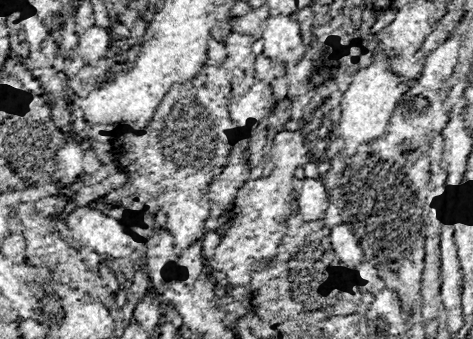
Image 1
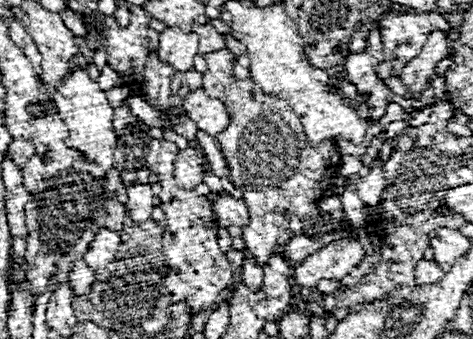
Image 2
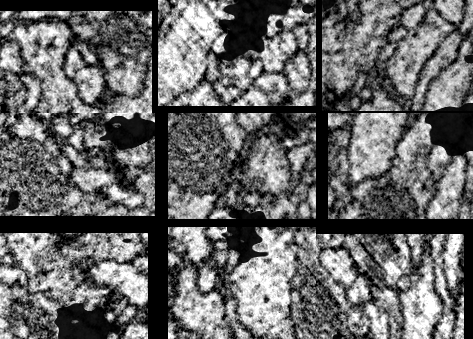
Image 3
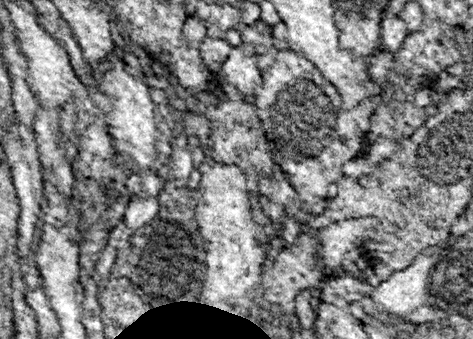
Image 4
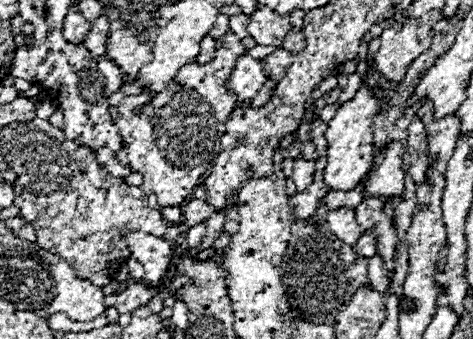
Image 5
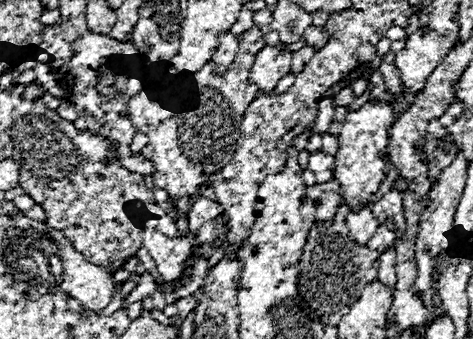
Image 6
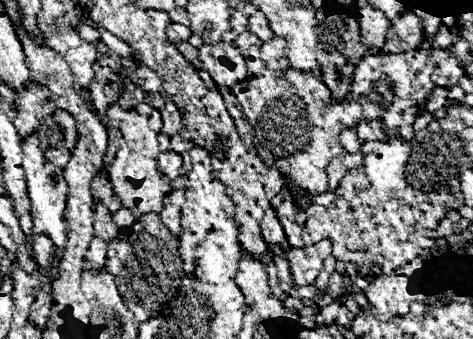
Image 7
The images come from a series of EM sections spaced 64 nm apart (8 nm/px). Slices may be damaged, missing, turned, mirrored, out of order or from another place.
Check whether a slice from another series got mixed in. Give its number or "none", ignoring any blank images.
none

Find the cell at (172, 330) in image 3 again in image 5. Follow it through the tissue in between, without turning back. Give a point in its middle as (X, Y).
(137, 295)

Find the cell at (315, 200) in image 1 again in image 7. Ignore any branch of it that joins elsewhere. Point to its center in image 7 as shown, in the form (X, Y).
(171, 164)

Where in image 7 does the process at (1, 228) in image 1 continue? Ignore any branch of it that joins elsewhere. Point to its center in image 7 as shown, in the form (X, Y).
(472, 182)

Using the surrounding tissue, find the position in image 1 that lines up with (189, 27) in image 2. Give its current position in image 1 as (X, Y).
(269, 11)

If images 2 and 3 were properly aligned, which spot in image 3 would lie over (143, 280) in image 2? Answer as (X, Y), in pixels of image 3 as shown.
(314, 293)

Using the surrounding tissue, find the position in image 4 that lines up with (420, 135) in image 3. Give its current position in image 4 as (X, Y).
(80, 102)

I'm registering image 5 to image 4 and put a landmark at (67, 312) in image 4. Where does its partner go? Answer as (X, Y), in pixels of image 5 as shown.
(415, 330)

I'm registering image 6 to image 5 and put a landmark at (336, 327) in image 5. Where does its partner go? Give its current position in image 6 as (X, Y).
(339, 330)

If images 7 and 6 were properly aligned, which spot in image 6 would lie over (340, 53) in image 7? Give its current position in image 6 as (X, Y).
(157, 43)

